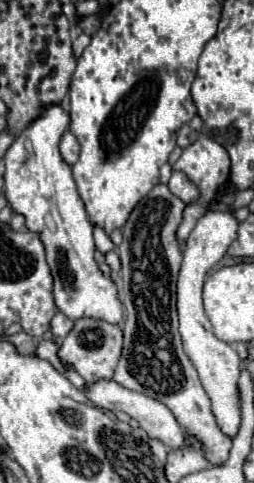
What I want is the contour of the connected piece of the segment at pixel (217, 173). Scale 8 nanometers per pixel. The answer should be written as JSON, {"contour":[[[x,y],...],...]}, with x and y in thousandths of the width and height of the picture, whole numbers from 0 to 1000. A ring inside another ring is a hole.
{"contour":[[[799,271],[799,275],[776,284],[768,296],[752,296],[744,304],[720,308],[713,325],[681,337],[681,350],[689,350],[689,354],[720,354],[720,358],[744,366],[744,375],[768,379],[776,391],[783,391],[783,412],[736,420],[736,429],[728,429],[728,437],[720,437],[720,458],[713,458],[705,474],[697,474],[697,499],[705,499],[705,507],[720,507],[720,503],[736,499],[736,487],[760,478],[776,453],[799,449],[799,445],[823,437],[831,420],[846,416],[846,408],[854,408],[854,400],[862,400],[862,387],[878,387],[886,379],[902,379],[909,329],[902,329],[902,317],[894,317],[886,300],[870,300],[862,292],[846,292],[846,284],[839,284],[831,275],[807,275],[807,271]]]}

